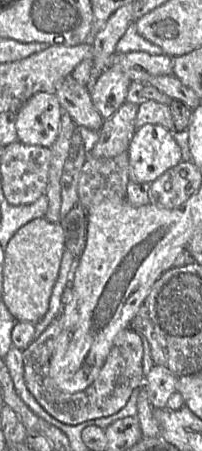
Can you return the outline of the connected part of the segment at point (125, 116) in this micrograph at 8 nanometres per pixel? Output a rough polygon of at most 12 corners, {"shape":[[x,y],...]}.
{"shape":[[125,101],[106,119],[94,158],[128,152],[138,104]]}

